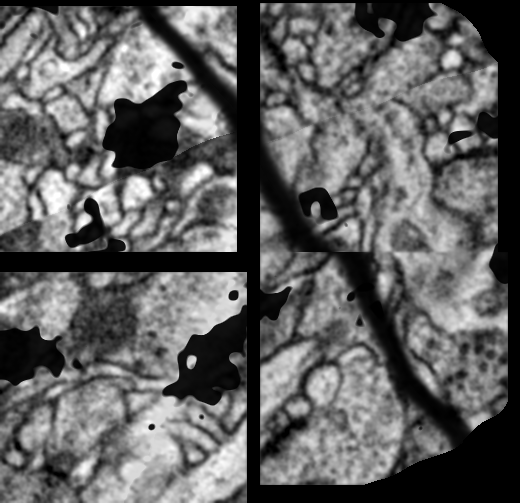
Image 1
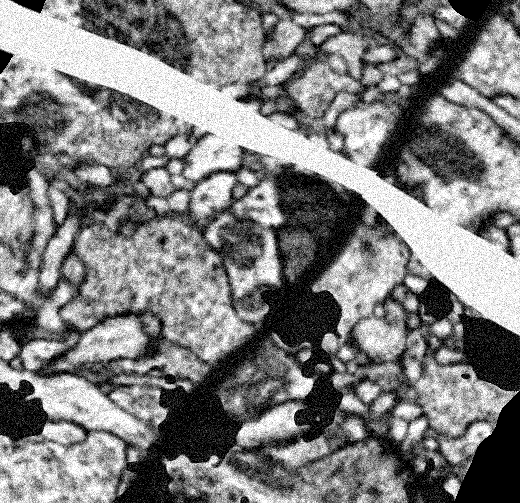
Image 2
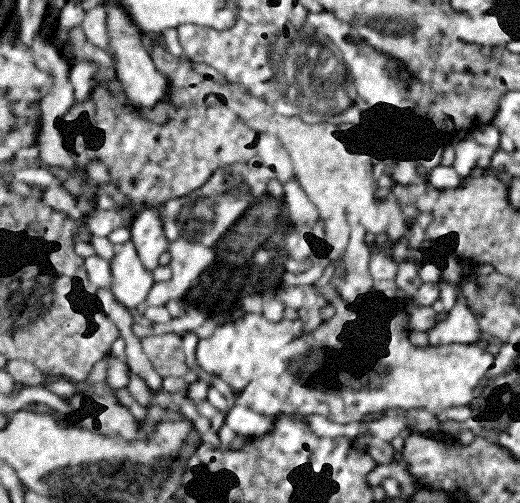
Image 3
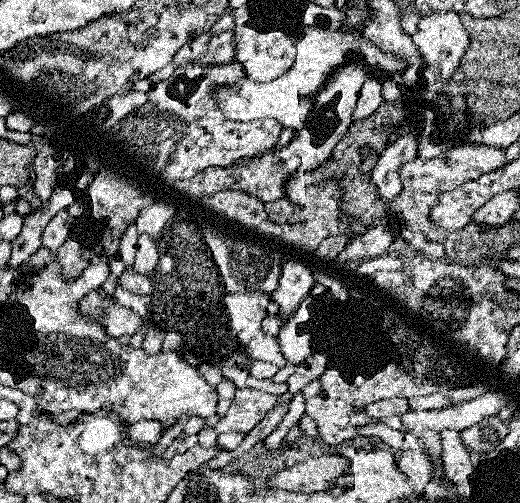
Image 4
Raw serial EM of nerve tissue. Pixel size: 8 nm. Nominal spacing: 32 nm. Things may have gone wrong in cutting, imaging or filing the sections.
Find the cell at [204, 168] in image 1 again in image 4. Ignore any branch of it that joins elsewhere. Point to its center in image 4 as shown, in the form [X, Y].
[246, 311]

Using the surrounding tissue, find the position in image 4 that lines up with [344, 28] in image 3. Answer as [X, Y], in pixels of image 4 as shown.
[110, 102]

